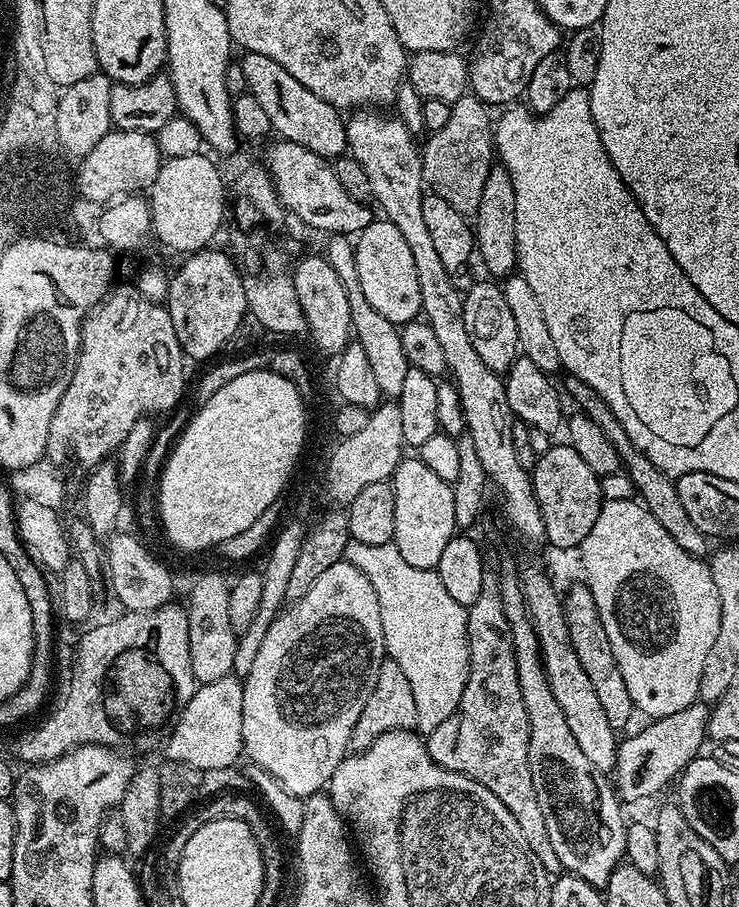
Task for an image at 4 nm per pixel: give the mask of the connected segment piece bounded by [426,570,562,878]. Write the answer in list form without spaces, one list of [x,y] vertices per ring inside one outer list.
[[[485,571],[482,594],[478,594],[478,602],[467,605],[467,609],[466,686],[454,714],[427,737],[428,753],[438,766],[466,774],[486,786],[486,790],[514,814],[514,822],[518,822],[518,830],[522,830],[522,838],[526,838],[526,846],[530,846],[534,858],[538,858],[549,877],[556,878],[562,869],[558,854],[554,854],[554,845],[550,843],[546,817],[542,815],[538,794],[534,794],[534,782],[530,778],[530,722],[522,702],[522,688],[518,686],[514,642],[506,622],[506,610],[502,610],[500,582],[495,571]]]

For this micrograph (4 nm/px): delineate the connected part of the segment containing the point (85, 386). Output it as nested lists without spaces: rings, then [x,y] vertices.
[[[113,287],[108,295],[89,312],[80,325],[80,353],[74,366],[74,374],[70,378],[70,386],[66,386],[66,394],[62,394],[62,402],[58,402],[58,410],[54,410],[54,418],[50,422],[50,438],[48,439],[47,455],[52,458],[62,455],[65,451],[72,451],[72,456],[81,464],[85,470],[91,470],[97,464],[103,464],[109,459],[108,456],[117,451],[120,443],[130,434],[130,430],[139,420],[151,417],[151,412],[168,412],[180,400],[180,395],[184,392],[184,364],[186,357],[182,346],[178,342],[178,334],[174,334],[174,322],[170,322],[170,314],[164,304],[150,302],[142,293],[136,291],[135,287],[128,288]]]

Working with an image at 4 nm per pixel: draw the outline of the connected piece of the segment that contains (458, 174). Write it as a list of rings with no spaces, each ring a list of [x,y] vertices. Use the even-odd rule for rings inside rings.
[[[466,94],[453,102],[450,118],[443,130],[431,133],[428,141],[422,144],[422,174],[424,184],[430,189],[431,195],[450,202],[454,210],[465,214],[474,214],[478,210],[478,202],[482,199],[482,186],[486,183],[486,174],[494,166],[494,120],[488,117],[489,109],[484,101],[477,96]]]

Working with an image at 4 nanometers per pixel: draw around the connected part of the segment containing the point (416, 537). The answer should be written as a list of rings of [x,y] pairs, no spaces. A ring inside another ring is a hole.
[[[404,458],[390,477],[394,490],[394,534],[396,549],[410,566],[436,569],[438,558],[450,538],[457,535],[454,494],[449,481],[438,478],[419,458]]]

